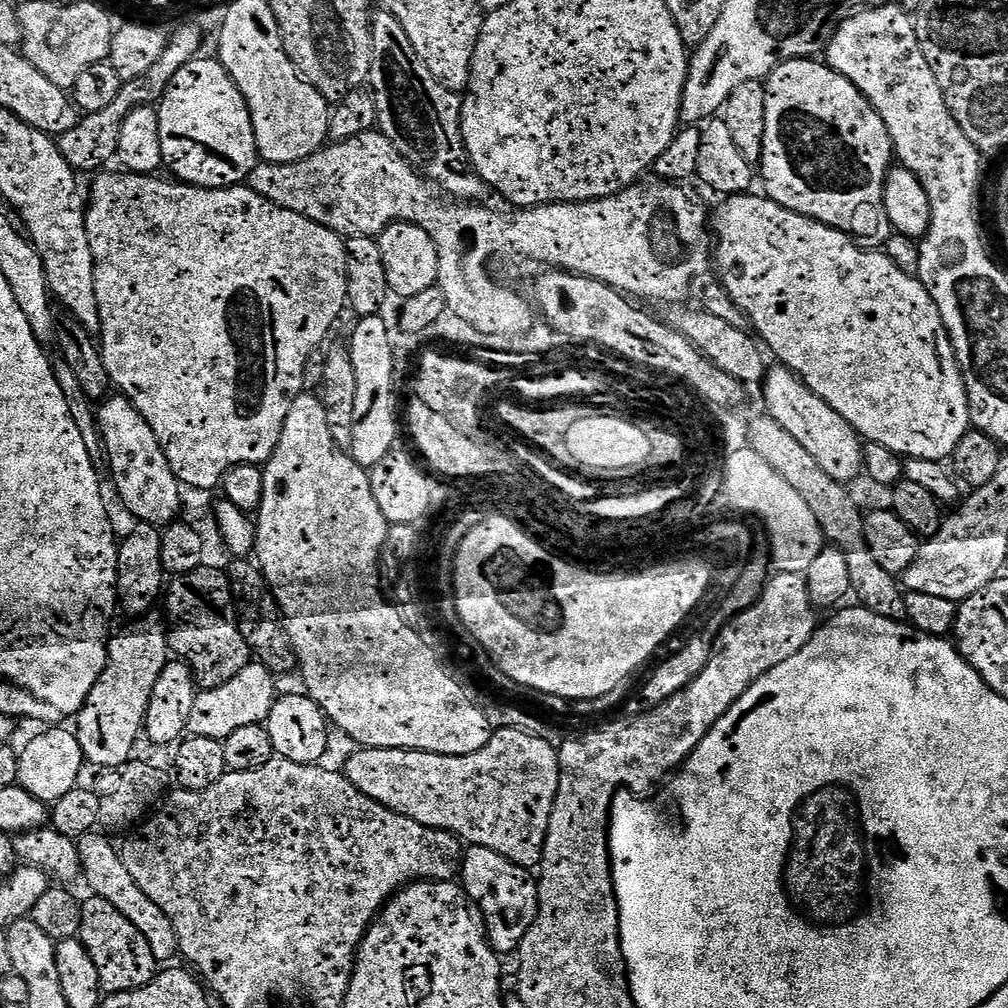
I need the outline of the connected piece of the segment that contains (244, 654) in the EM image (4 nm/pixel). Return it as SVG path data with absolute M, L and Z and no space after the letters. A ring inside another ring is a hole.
M205 566L193 572L187 572L184 576L177 576L167 589L166 604L167 600L171 651L187 658L193 666L196 678L204 688L217 688L230 682L230 678L242 674L242 670L246 670L246 666L253 663L254 649L246 632L240 629L240 620L236 617L238 596L227 571L219 572L216 568Z

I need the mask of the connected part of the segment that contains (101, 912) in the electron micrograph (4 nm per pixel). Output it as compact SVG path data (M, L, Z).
M93 895L83 901L82 926L78 939L94 958L98 966L100 983L105 993L129 992L146 986L156 977L158 963L150 942L141 934L138 927L127 920L110 902Z

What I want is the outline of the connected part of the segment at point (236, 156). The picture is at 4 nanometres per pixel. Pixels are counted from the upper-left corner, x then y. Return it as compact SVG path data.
M197 58L182 66L164 91L164 97L158 101L164 163L177 181L199 188L235 188L243 185L256 165L261 163L254 122L246 98L231 72L225 70L219 59L204 59Z

